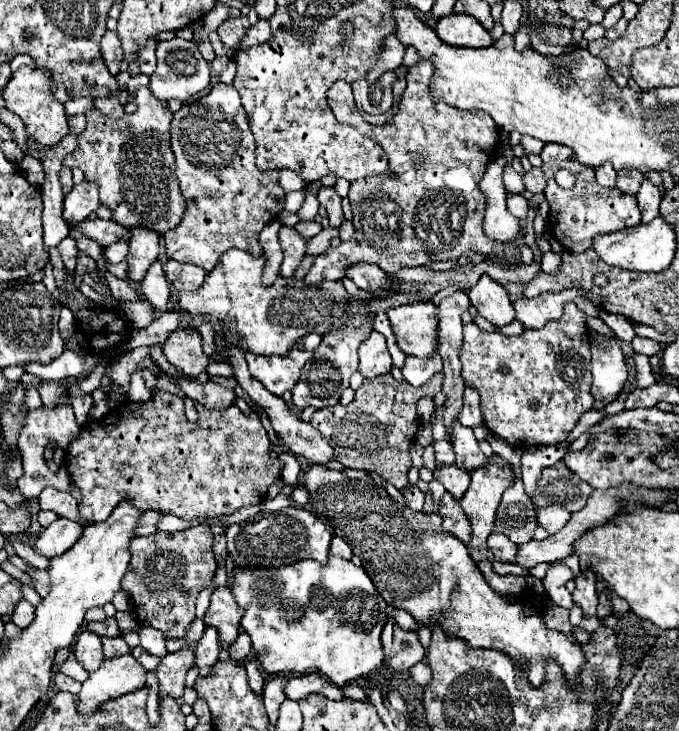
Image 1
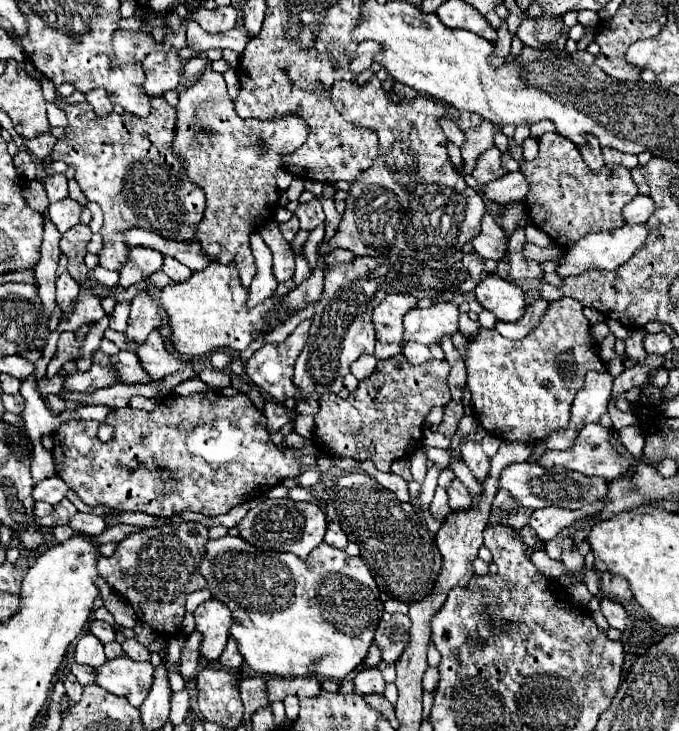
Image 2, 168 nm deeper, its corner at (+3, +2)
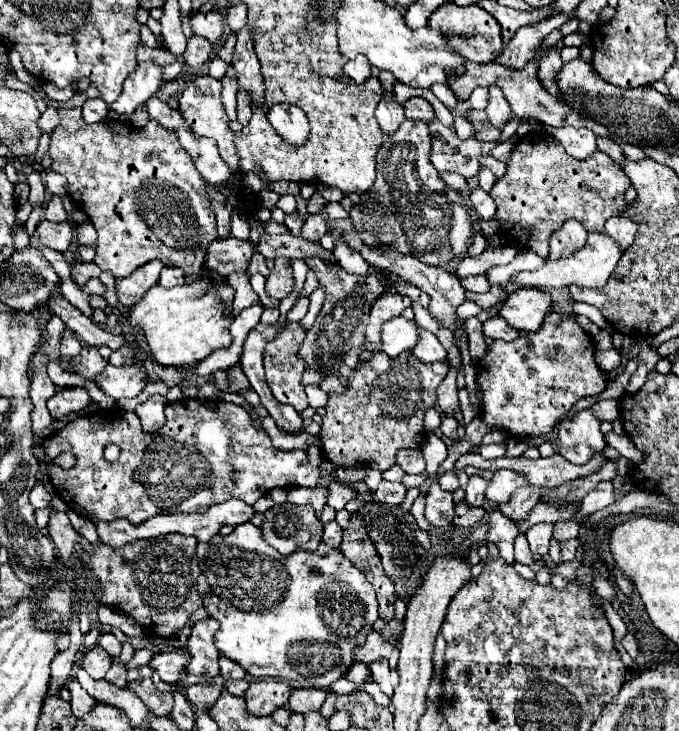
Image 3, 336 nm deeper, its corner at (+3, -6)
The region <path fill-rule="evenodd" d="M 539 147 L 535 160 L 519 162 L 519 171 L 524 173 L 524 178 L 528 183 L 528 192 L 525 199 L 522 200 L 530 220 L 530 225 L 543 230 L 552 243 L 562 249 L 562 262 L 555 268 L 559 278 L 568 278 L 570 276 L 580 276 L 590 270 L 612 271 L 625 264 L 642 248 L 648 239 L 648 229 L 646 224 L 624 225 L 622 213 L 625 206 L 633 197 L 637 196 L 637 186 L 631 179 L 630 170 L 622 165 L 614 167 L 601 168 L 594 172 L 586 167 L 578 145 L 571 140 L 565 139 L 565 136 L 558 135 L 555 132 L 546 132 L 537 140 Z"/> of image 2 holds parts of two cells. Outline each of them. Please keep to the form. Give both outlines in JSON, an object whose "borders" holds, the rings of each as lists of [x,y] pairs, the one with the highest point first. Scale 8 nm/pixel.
{"borders":[[[[557,131],[544,133],[537,144],[539,150],[535,160],[519,162],[519,171],[524,173],[528,183],[527,196],[522,204],[530,225],[543,230],[563,252],[589,233],[624,226],[624,208],[638,192],[630,170],[622,165],[606,165],[598,172],[590,170],[581,157],[579,146],[558,135]]],[[[646,224],[624,225],[615,228],[612,231],[589,233],[580,238],[572,248],[564,251],[561,255],[562,262],[555,268],[559,278],[568,278],[570,276],[580,276],[590,270],[612,271],[625,264],[642,248],[648,239],[648,229]]]]}

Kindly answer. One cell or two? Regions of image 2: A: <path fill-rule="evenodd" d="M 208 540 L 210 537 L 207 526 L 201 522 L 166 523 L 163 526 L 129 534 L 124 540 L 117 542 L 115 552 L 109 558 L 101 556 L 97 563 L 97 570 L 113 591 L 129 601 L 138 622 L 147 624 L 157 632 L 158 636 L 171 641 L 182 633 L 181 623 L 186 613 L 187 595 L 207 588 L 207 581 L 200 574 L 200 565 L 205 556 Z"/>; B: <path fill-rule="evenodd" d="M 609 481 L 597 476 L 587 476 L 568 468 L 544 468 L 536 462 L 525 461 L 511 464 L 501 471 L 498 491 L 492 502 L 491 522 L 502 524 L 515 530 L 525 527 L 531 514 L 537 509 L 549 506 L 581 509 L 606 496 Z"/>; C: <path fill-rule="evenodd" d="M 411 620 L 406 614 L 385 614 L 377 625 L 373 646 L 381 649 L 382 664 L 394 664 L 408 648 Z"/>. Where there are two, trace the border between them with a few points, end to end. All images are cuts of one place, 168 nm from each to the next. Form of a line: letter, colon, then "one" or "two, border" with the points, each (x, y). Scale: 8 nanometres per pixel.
A: one
B: two, border (498, 489), (504, 488), (522, 506), (531, 507), (534, 510)
C: one

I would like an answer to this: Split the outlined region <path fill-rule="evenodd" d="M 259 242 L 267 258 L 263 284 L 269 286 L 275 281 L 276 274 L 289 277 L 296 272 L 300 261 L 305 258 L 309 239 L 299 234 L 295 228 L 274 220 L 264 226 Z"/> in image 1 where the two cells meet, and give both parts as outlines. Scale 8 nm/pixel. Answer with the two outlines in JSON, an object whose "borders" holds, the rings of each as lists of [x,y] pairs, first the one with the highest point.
{"borders":[[[[274,220],[264,226],[259,237],[260,245],[264,250],[263,255],[267,258],[263,273],[263,284],[265,286],[269,286],[275,281],[275,275],[280,273],[280,265],[283,262],[284,253],[280,239],[278,239],[280,228],[282,228],[280,220]]],[[[282,225],[278,233],[278,239],[284,253],[283,262],[280,265],[281,276],[289,277],[296,272],[300,261],[305,258],[309,239],[299,234],[295,228]]]]}

